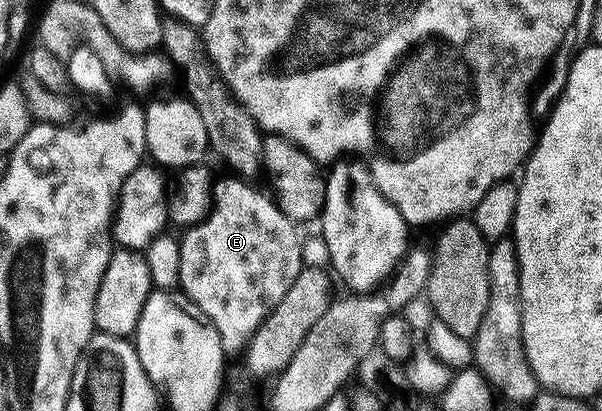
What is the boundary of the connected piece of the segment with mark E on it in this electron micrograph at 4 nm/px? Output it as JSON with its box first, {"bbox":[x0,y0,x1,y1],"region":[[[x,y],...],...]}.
{"bbox":[180,175,303,354],"region":[[[237,175],[222,177],[213,182],[212,204],[205,217],[196,225],[189,226],[186,234],[180,237],[180,279],[181,292],[200,307],[203,317],[207,317],[220,335],[220,343],[227,354],[237,354],[245,350],[246,344],[260,327],[260,323],[284,299],[288,287],[296,283],[303,263],[302,242],[299,226],[290,221],[269,196],[257,193],[253,184],[247,183]]]}

